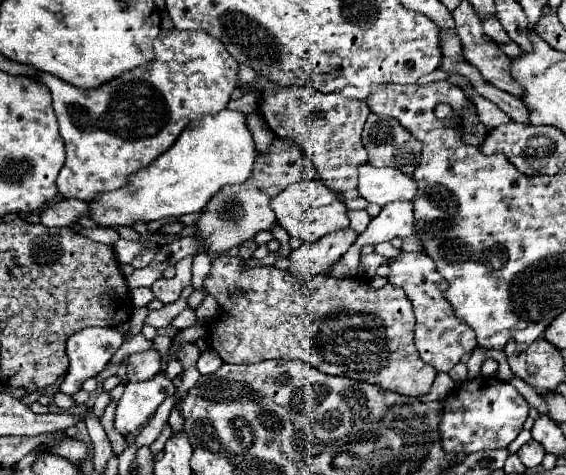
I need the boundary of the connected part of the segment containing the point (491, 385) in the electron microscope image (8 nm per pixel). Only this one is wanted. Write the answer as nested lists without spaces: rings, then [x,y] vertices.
[[[478,376],[468,384],[474,384],[474,390],[460,388],[456,390],[456,394],[450,394],[442,400],[444,406],[440,420],[442,448],[456,454],[506,448],[522,432],[522,426],[528,420],[530,410],[528,402],[512,384],[500,382],[494,376],[488,376],[488,380],[484,376]]]

